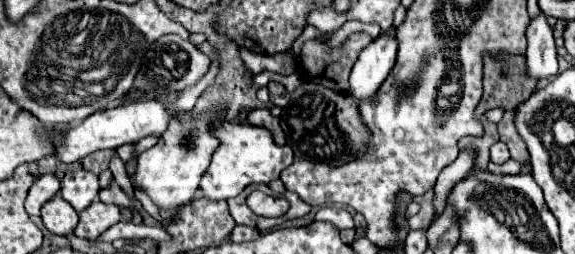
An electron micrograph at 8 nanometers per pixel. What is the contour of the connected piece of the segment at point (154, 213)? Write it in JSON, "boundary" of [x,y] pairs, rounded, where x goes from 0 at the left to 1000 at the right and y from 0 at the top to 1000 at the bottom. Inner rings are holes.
{"boundary":[[[228,701],[228,720],[230,720],[231,740],[233,740],[235,780],[240,791],[245,795],[245,803],[247,803],[249,819],[252,823],[252,831],[261,850],[264,850],[273,870],[277,870],[278,878],[282,878],[285,886],[297,882],[297,866],[287,870],[278,850],[278,843],[277,843],[277,819],[263,791],[263,783],[250,756],[245,752],[243,736],[231,717],[230,701]]]}

